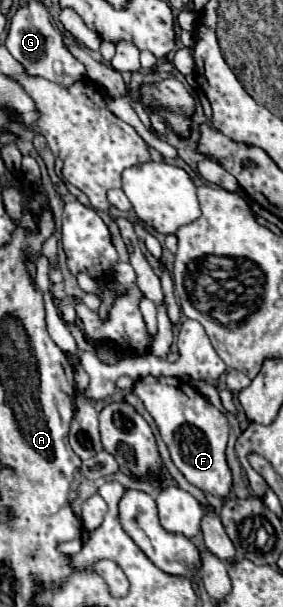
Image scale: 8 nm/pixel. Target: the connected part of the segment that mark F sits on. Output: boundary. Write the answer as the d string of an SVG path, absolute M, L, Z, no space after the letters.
M143 377L135 383L133 393L143 401L165 441L175 467L185 479L205 495L227 497L231 493L231 469L225 461L229 421L223 411L215 409L193 385L183 385L177 377Z

